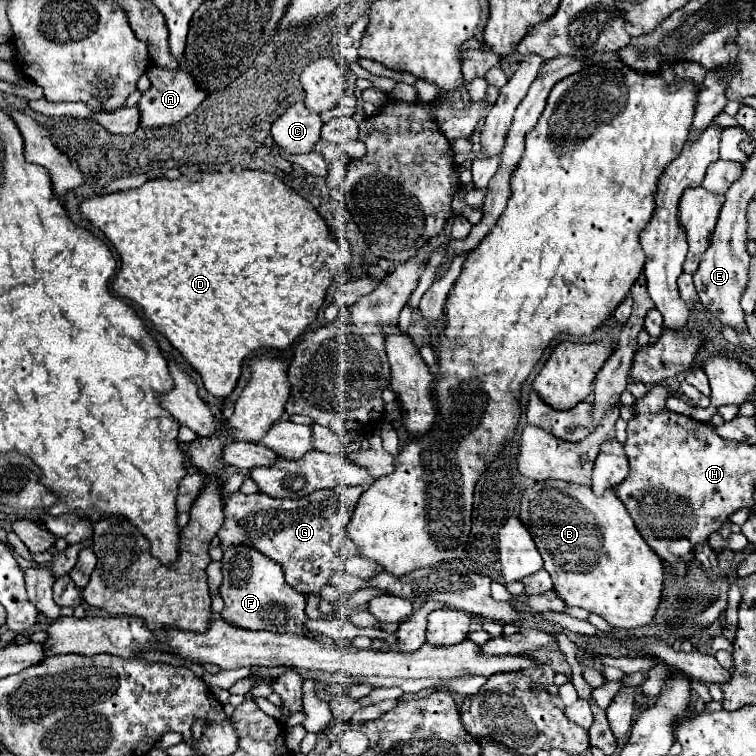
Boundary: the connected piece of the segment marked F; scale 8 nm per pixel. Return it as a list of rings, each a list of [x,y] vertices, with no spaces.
[[[237,544],[223,548],[223,586],[221,598],[225,600],[225,610],[221,614],[223,620],[247,628],[247,630],[271,630],[271,632],[293,632],[293,634],[307,634],[305,622],[305,598],[295,592],[285,582],[283,570],[275,560],[263,556],[259,550]]]

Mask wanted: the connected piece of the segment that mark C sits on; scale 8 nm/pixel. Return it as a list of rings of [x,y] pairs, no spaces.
[[[293,104],[281,118],[275,120],[271,136],[287,154],[313,152],[321,138],[321,116],[305,104]]]

